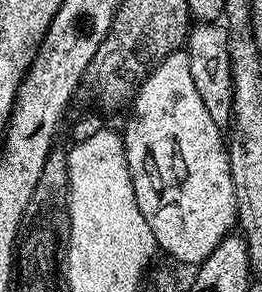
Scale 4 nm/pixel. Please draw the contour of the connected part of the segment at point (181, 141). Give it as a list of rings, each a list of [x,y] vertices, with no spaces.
[[[184,48],[176,49],[171,55],[167,55],[159,62],[155,68],[147,75],[147,79],[137,88],[137,95],[131,102],[133,118],[126,123],[123,128],[125,138],[125,154],[127,155],[127,167],[131,171],[131,183],[135,191],[135,203],[139,203],[139,211],[143,219],[147,219],[147,227],[151,227],[151,235],[157,240],[157,248],[163,254],[170,253],[177,261],[182,261],[185,265],[196,267],[219,247],[219,243],[224,237],[230,236],[229,229],[238,224],[237,204],[235,203],[235,187],[231,183],[231,163],[229,162],[229,151],[226,138],[223,136],[222,126],[211,119],[211,114],[207,112],[207,107],[203,107],[203,99],[199,99],[199,91],[195,91],[195,83],[191,83],[191,63],[187,59]]]

